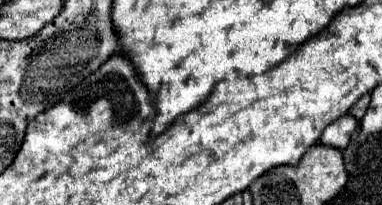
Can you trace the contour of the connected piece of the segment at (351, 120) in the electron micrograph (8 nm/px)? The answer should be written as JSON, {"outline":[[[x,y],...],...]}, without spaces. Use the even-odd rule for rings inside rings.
{"outline":[[[350,113],[342,115],[340,119],[336,119],[336,123],[330,123],[324,129],[324,135],[320,137],[320,143],[328,145],[328,147],[344,149],[350,143],[350,135],[356,127],[358,127],[358,119],[354,115],[350,115]]]}

